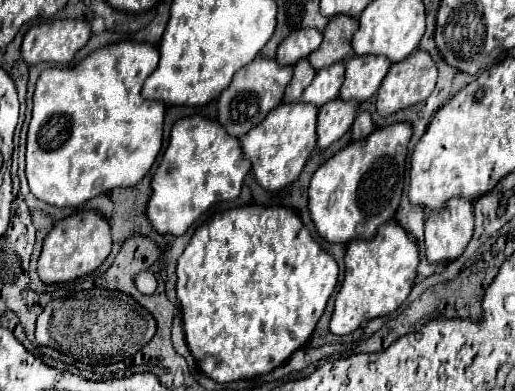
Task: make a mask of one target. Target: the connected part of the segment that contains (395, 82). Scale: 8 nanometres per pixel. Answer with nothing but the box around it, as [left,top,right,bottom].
[376,49,436,117]

